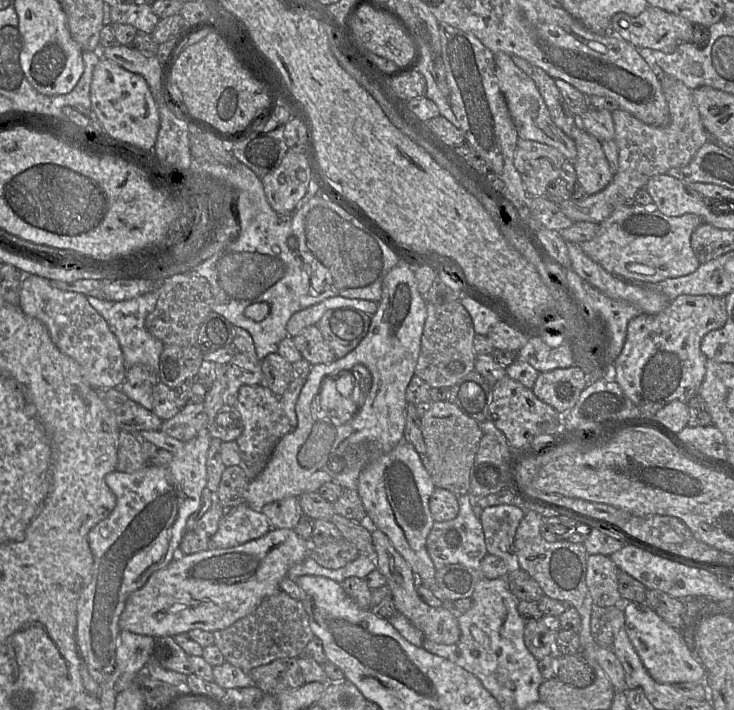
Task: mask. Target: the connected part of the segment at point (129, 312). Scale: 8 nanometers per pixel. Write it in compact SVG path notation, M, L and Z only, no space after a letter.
M159 284L150 292L122 301L99 299L90 295L86 297L90 305L106 320L111 331L118 338L126 368L141 364L159 375L159 360L164 344L145 327L146 316L154 310L159 297Z

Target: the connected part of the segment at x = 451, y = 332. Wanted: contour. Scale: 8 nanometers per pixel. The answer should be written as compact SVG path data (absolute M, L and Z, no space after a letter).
M459 301L443 305L426 303L426 312L415 375L431 388L450 388L475 368L472 319Z

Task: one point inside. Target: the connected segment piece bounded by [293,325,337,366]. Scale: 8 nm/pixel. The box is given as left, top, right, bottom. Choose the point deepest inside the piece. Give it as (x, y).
(310, 342)

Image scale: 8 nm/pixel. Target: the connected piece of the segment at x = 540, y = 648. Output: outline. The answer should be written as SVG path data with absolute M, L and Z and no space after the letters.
M543 615L539 620L526 622L525 645L537 660L556 654L555 641L560 630L560 621L556 616Z

